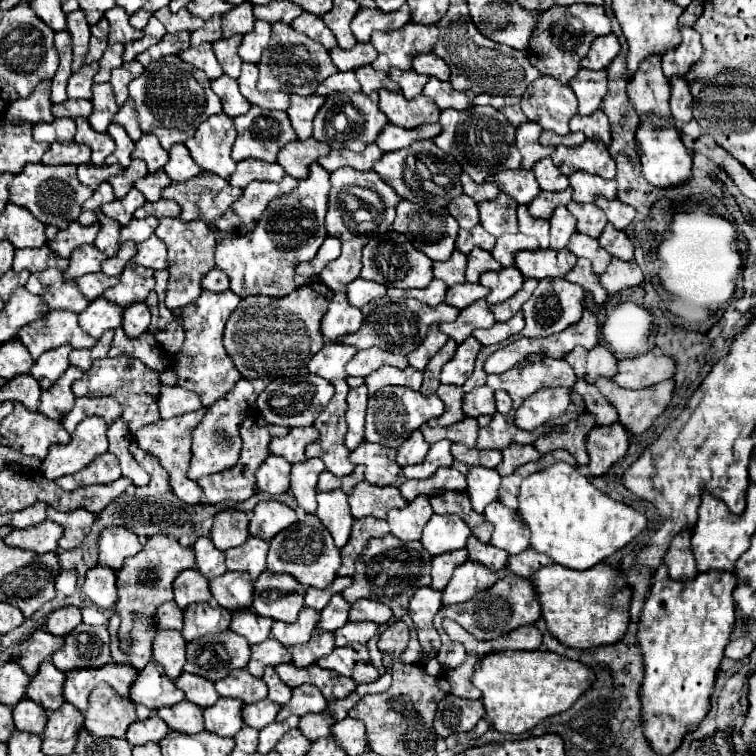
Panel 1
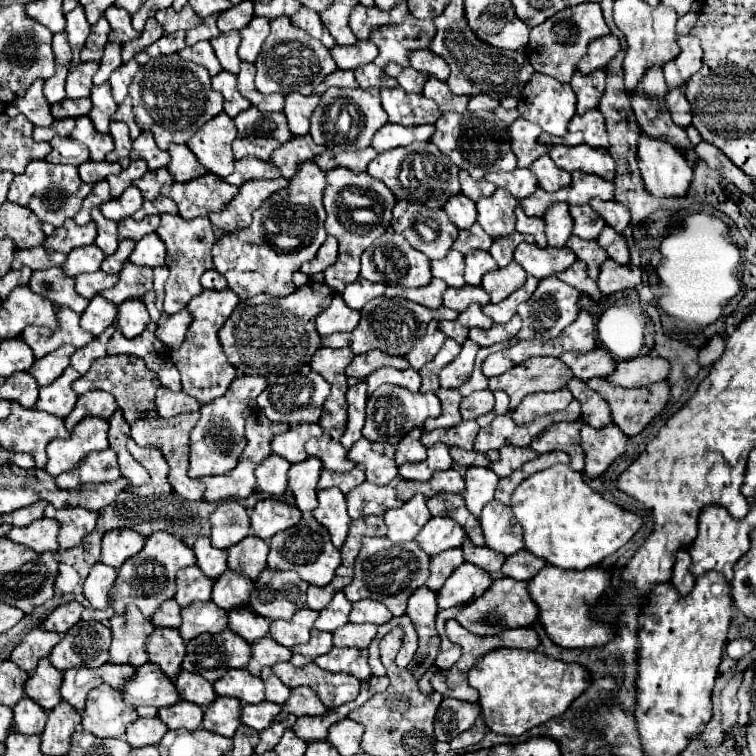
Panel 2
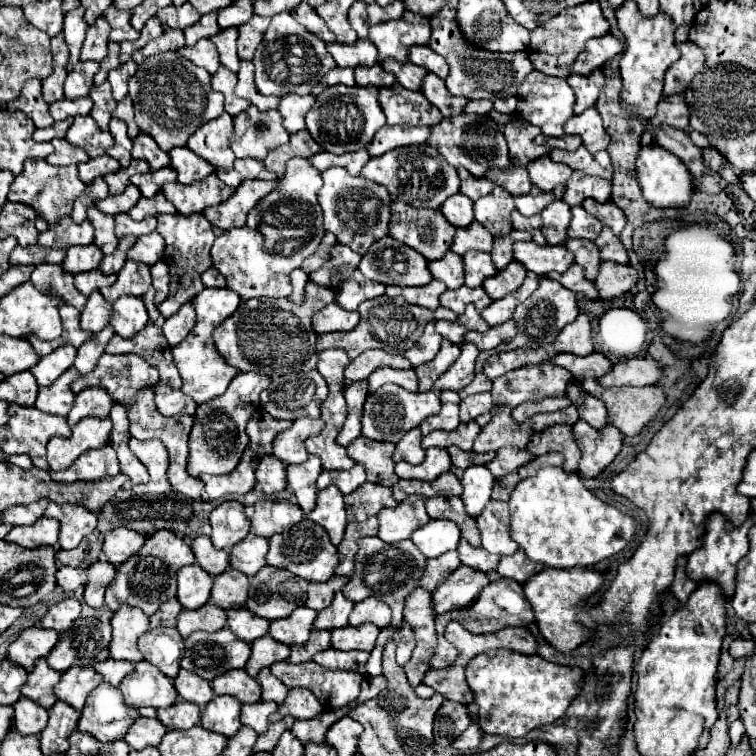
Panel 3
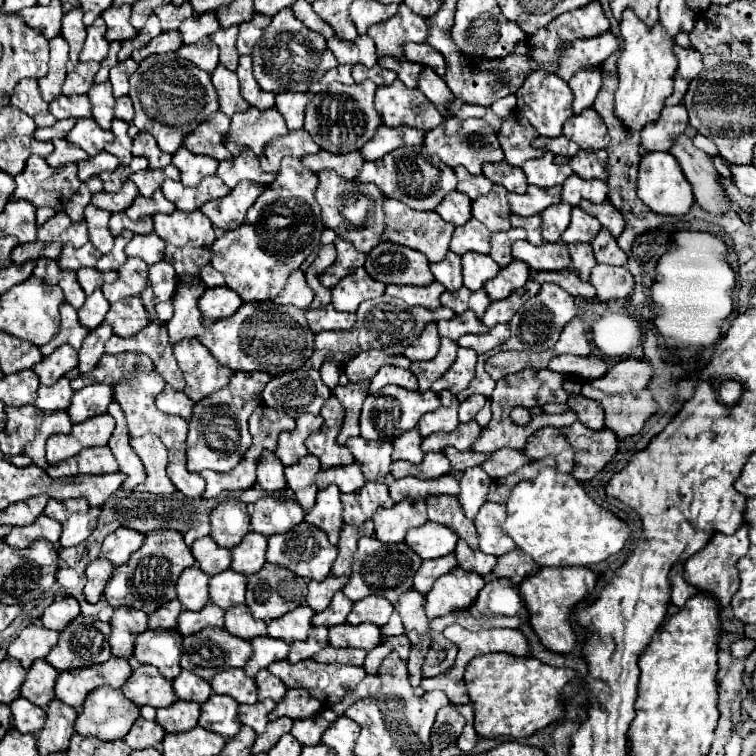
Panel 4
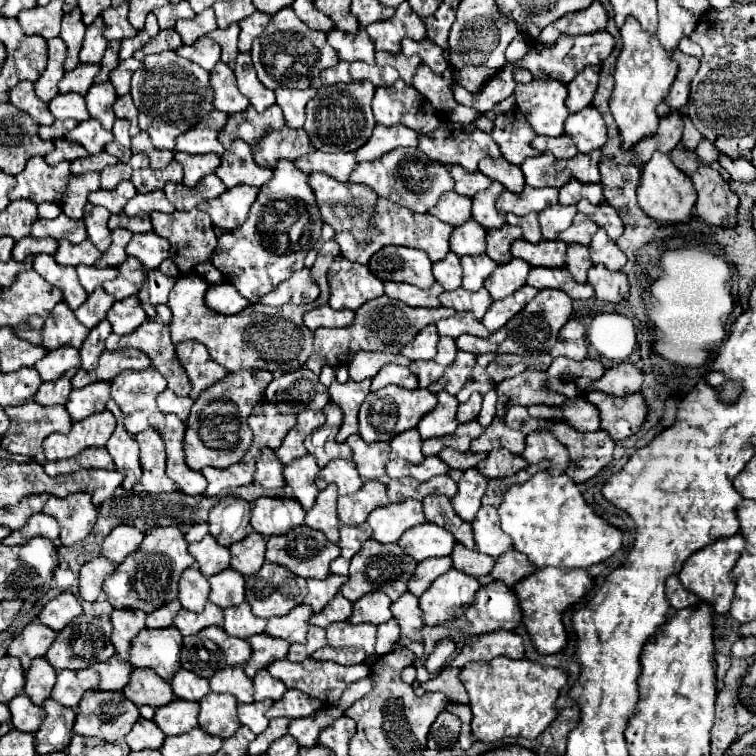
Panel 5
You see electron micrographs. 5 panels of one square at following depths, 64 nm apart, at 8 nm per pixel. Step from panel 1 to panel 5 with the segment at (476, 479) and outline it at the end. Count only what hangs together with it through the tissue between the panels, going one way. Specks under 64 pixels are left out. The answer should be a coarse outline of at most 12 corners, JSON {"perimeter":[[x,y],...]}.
{"perimeter":[[470,468],[452,498],[454,512],[464,522],[476,518],[488,478]]}

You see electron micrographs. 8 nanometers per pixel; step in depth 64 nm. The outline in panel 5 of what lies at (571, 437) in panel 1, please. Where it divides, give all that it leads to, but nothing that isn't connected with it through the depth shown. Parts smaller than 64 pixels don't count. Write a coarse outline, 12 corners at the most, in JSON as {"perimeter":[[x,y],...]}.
{"perimeter":[[552,432],[526,436],[522,458],[528,464],[550,460],[548,474],[560,476],[568,450]]}

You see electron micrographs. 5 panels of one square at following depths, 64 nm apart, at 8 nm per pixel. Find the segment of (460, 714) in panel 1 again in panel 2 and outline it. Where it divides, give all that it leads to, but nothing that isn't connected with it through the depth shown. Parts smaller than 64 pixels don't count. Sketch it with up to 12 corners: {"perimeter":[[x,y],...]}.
{"perimeter":[[444,698],[434,736],[450,742],[472,728],[480,706]]}

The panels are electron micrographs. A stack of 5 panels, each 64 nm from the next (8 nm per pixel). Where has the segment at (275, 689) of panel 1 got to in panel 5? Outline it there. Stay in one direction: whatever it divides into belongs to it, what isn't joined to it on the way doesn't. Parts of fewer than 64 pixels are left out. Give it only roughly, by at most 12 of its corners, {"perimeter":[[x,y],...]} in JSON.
{"perimeter":[[268,670],[254,676],[254,700],[280,700],[284,682]]}

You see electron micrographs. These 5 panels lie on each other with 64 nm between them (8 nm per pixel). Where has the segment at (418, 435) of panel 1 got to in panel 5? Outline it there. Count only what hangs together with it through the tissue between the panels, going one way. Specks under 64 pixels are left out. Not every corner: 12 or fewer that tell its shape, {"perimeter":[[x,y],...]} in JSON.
{"perimeter":[[416,428],[390,440],[390,458],[420,464],[422,438]]}

